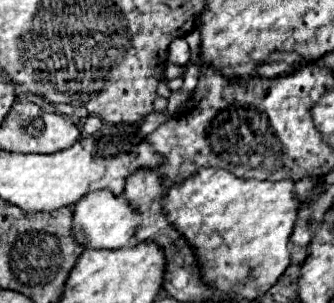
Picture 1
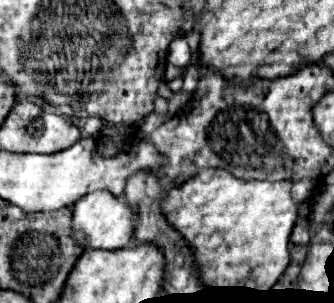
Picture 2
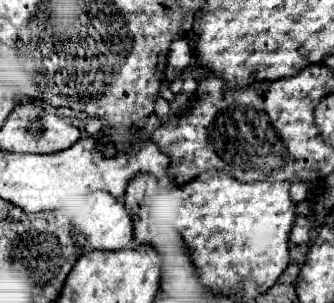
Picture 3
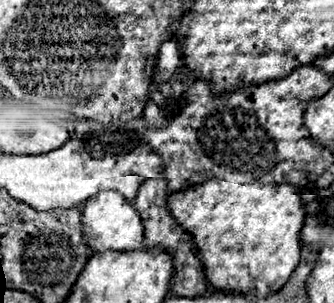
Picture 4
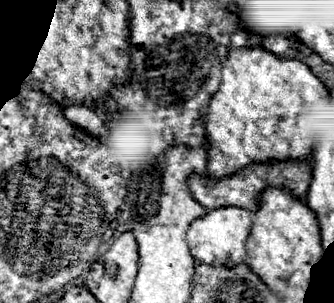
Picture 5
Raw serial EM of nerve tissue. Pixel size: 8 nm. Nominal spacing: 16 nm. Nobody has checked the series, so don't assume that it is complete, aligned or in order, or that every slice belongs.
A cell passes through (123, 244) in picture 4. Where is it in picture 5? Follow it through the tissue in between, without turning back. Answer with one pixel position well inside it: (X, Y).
(219, 238)

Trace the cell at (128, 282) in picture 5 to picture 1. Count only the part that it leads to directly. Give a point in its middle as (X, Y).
(28, 129)

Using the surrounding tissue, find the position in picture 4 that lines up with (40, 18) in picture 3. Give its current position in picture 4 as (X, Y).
(29, 19)

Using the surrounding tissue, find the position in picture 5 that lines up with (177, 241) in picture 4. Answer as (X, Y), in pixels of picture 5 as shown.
(254, 176)

